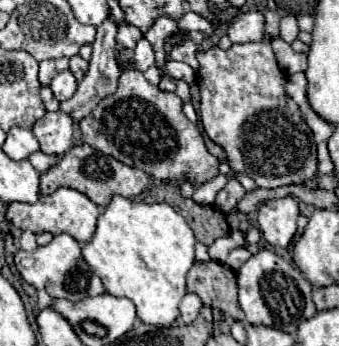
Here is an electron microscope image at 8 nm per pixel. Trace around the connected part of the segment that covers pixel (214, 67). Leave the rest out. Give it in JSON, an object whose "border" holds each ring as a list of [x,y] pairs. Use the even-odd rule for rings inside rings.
{"border":[[[259,40],[259,42],[247,42],[247,44],[233,44],[229,50],[221,50],[219,46],[209,48],[207,52],[197,52],[197,60],[199,60],[199,90],[201,90],[201,122],[205,128],[205,134],[219,146],[225,148],[227,152],[227,160],[231,164],[233,172],[245,172],[247,176],[251,176],[255,180],[255,184],[259,188],[277,188],[277,186],[285,186],[285,184],[305,184],[307,180],[311,180],[317,172],[317,148],[315,148],[315,140],[313,140],[313,132],[309,132],[309,126],[305,124],[305,118],[301,116],[301,110],[297,108],[297,104],[293,104],[293,100],[289,100],[287,92],[285,92],[285,72],[279,68],[275,56],[273,56],[273,48],[271,42]]]}

